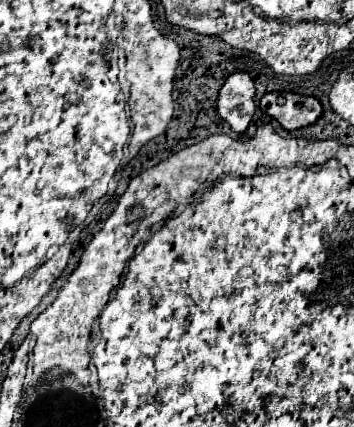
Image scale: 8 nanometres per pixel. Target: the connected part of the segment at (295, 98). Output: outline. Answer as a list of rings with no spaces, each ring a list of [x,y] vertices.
[[[268,92],[260,98],[260,108],[268,116],[276,118],[282,128],[298,130],[316,122],[322,114],[322,106],[316,98],[300,96],[292,92]]]

